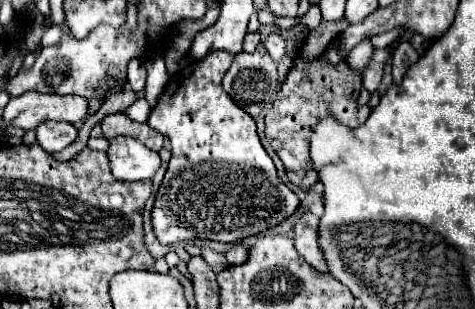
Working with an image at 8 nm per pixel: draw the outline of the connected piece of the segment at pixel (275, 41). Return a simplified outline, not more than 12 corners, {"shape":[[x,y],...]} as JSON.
{"shape":[[268,34],[266,50],[278,62],[282,58],[284,40],[280,34]]}

